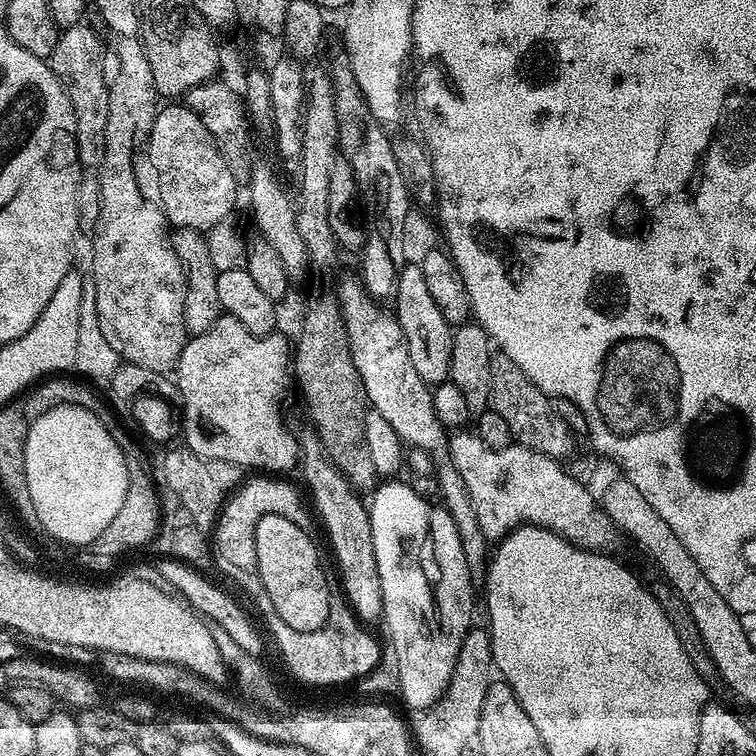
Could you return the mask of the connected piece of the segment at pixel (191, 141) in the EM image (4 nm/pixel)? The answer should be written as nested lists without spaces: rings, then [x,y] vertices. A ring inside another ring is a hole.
[[[183,103],[169,104],[172,104],[169,108],[161,107],[157,111],[152,132],[146,137],[148,160],[160,187],[158,203],[169,225],[207,230],[233,215],[238,185],[211,134],[202,126],[202,118]]]

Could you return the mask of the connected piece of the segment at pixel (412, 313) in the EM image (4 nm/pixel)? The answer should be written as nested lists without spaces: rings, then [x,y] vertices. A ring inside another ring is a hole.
[[[405,263],[397,271],[395,302],[394,315],[404,335],[406,350],[410,350],[410,362],[414,362],[414,370],[418,370],[418,378],[425,380],[429,386],[445,383],[449,379],[454,328],[446,322],[446,318],[442,318],[442,310],[438,310],[419,264]]]

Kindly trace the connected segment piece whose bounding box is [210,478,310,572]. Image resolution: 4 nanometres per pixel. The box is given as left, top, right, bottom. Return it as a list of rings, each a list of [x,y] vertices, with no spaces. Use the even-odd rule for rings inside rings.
[[[245,479],[229,495],[224,507],[218,513],[210,544],[215,555],[222,555],[235,569],[256,571],[256,527],[262,518],[266,518],[266,514],[278,514],[282,518],[290,518],[297,522],[304,522],[304,519],[310,516],[309,505],[302,492],[300,497],[299,490],[284,481],[287,479],[264,479],[268,480]]]

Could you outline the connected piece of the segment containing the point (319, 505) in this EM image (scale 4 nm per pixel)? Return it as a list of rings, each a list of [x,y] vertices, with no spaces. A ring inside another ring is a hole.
[[[307,431],[301,436],[299,433],[298,436],[298,472],[304,475],[304,480],[308,483],[307,495],[314,509],[314,516],[320,519],[320,524],[324,527],[329,542],[332,543],[332,552],[336,555],[337,566],[340,567],[340,580],[344,583],[343,595],[358,621],[379,621],[384,614],[384,603],[378,578],[378,566],[374,558],[374,542],[368,521],[368,509],[364,502],[361,503],[356,498],[357,493],[344,479],[344,475],[333,466],[315,431]]]

